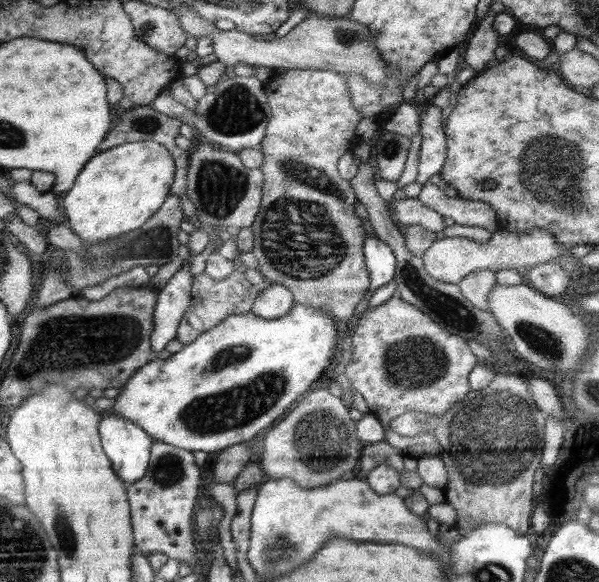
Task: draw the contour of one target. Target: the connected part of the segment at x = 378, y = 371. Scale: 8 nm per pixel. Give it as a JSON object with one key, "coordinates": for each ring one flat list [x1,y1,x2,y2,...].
{"coordinates":[[393,295,379,307,368,307,362,313,352,336,351,351,352,358,346,364,345,375,352,384,352,388,362,394,366,400,368,409,370,409,369,413,383,425,384,441,392,447,402,450,405,455,410,457,439,456,442,449,434,434,422,432,421,435,412,437,401,436,391,428,391,421,410,411,426,413,430,417,442,417,452,405,458,403,470,392,469,375,479,361,468,346,468,342,462,337,440,328,420,309,406,303,397,295]]}

